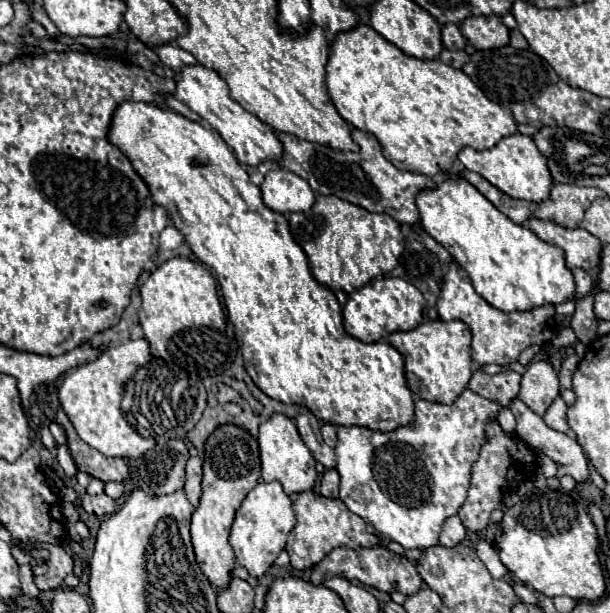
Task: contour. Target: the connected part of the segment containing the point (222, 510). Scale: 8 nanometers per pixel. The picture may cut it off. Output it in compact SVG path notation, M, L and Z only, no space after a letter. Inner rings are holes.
M220 426L208 440L202 452L204 460L204 480L202 498L192 514L190 534L194 544L194 554L200 570L218 590L228 588L232 580L232 570L236 566L236 554L228 542L230 528L236 510L244 502L248 490L260 480L260 454L256 450L256 440L238 426Z

